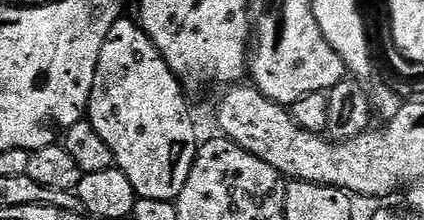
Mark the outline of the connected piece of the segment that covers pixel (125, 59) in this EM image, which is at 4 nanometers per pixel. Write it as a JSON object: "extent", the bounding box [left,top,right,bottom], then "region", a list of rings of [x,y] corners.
{"extent":[87,19,197,201],"region":[[[119,19],[115,26],[111,26],[111,34],[107,34],[103,50],[99,50],[99,66],[95,70],[87,118],[91,126],[95,126],[99,138],[107,142],[115,167],[127,176],[138,197],[176,201],[197,157],[197,128],[193,125],[193,116],[189,113],[188,102],[185,101],[186,89],[177,75],[169,69],[140,23],[136,19],[129,19]]]}

